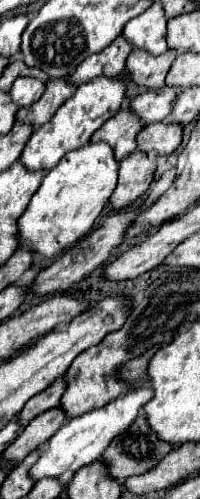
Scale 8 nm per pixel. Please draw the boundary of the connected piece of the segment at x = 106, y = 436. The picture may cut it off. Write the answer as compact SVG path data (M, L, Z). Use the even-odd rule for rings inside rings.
M139 388L133 392L127 392L125 396L111 400L111 404L87 412L83 416L77 416L69 422L65 422L45 444L39 446L39 460L31 466L29 476L37 482L43 478L59 478L63 472L77 472L79 468L99 460L103 456L103 450L107 448L107 444L119 434L125 432L125 428L129 428L129 424L137 418L139 410L147 404L147 400L151 400L153 390L151 388Z

